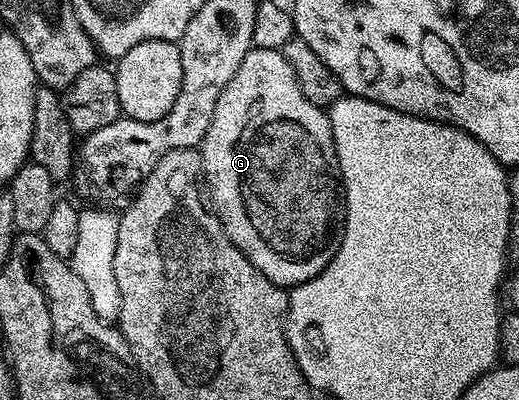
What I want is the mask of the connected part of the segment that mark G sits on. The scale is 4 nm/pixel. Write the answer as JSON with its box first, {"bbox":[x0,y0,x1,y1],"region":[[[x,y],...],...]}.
{"bbox":[199,49,342,287],"region":[[[258,49],[248,50],[246,59],[234,71],[234,79],[226,83],[222,95],[218,95],[218,103],[214,107],[214,119],[210,119],[210,127],[206,131],[204,140],[199,146],[200,158],[204,161],[203,184],[210,194],[210,205],[216,217],[220,221],[221,227],[226,231],[230,243],[266,275],[276,285],[291,287],[301,285],[314,275],[318,275],[330,263],[330,259],[336,254],[336,249],[340,245],[340,234],[342,232],[342,186],[340,183],[340,168],[336,158],[336,148],[332,138],[332,128],[328,122],[328,114],[325,110],[318,108],[298,87],[298,79],[294,79],[294,71],[290,71],[290,63],[286,63],[283,52],[279,49]]]}

